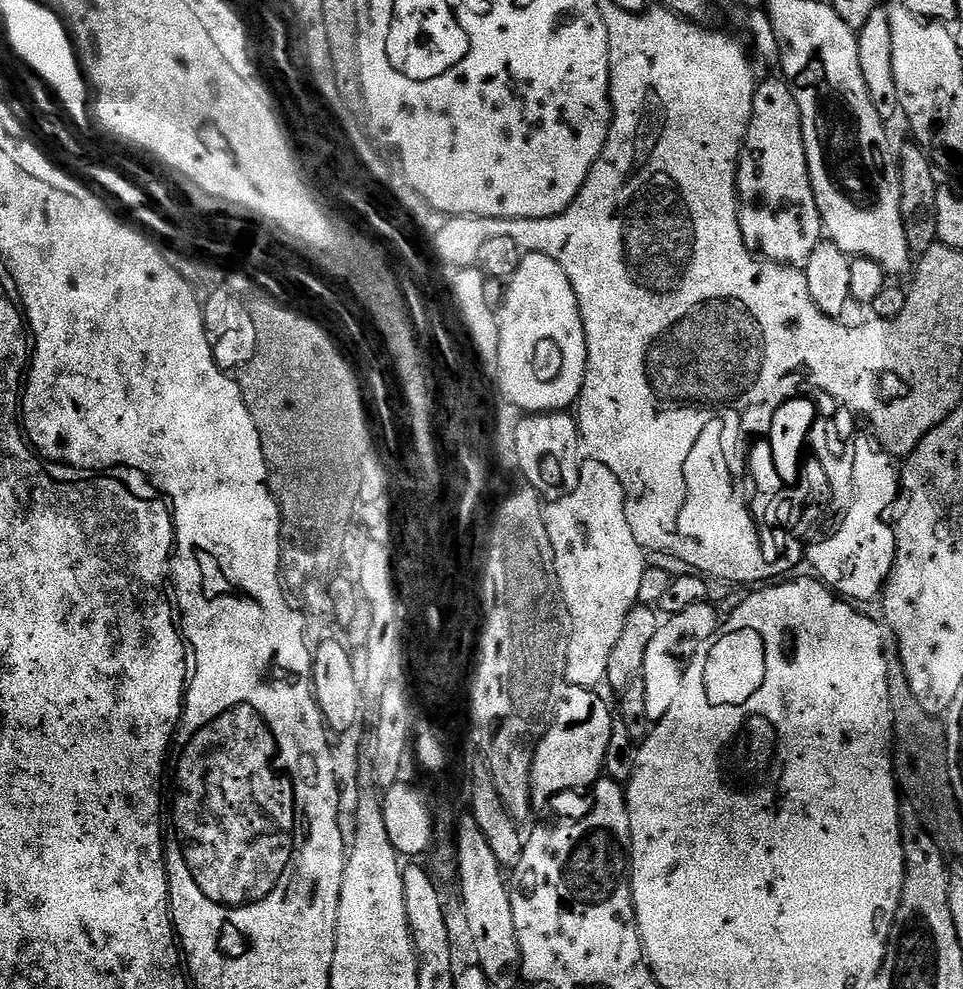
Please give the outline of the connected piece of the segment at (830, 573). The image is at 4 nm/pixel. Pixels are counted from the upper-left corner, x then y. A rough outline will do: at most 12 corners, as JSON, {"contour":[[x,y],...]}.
{"contour":[[862,448],[830,468],[852,508],[833,539],[812,546],[810,568],[863,604],[881,595],[896,532],[880,522],[900,496],[899,474]]}

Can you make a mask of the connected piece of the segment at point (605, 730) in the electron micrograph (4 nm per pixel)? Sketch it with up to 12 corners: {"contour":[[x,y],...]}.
{"contour":[[573,687],[536,745],[532,795],[591,789],[613,709]]}

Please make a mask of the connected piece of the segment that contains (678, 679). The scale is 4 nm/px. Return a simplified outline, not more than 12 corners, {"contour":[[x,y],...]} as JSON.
{"contour":[[711,603],[659,625],[646,649],[646,714],[660,720],[682,690],[696,644],[718,630]]}

